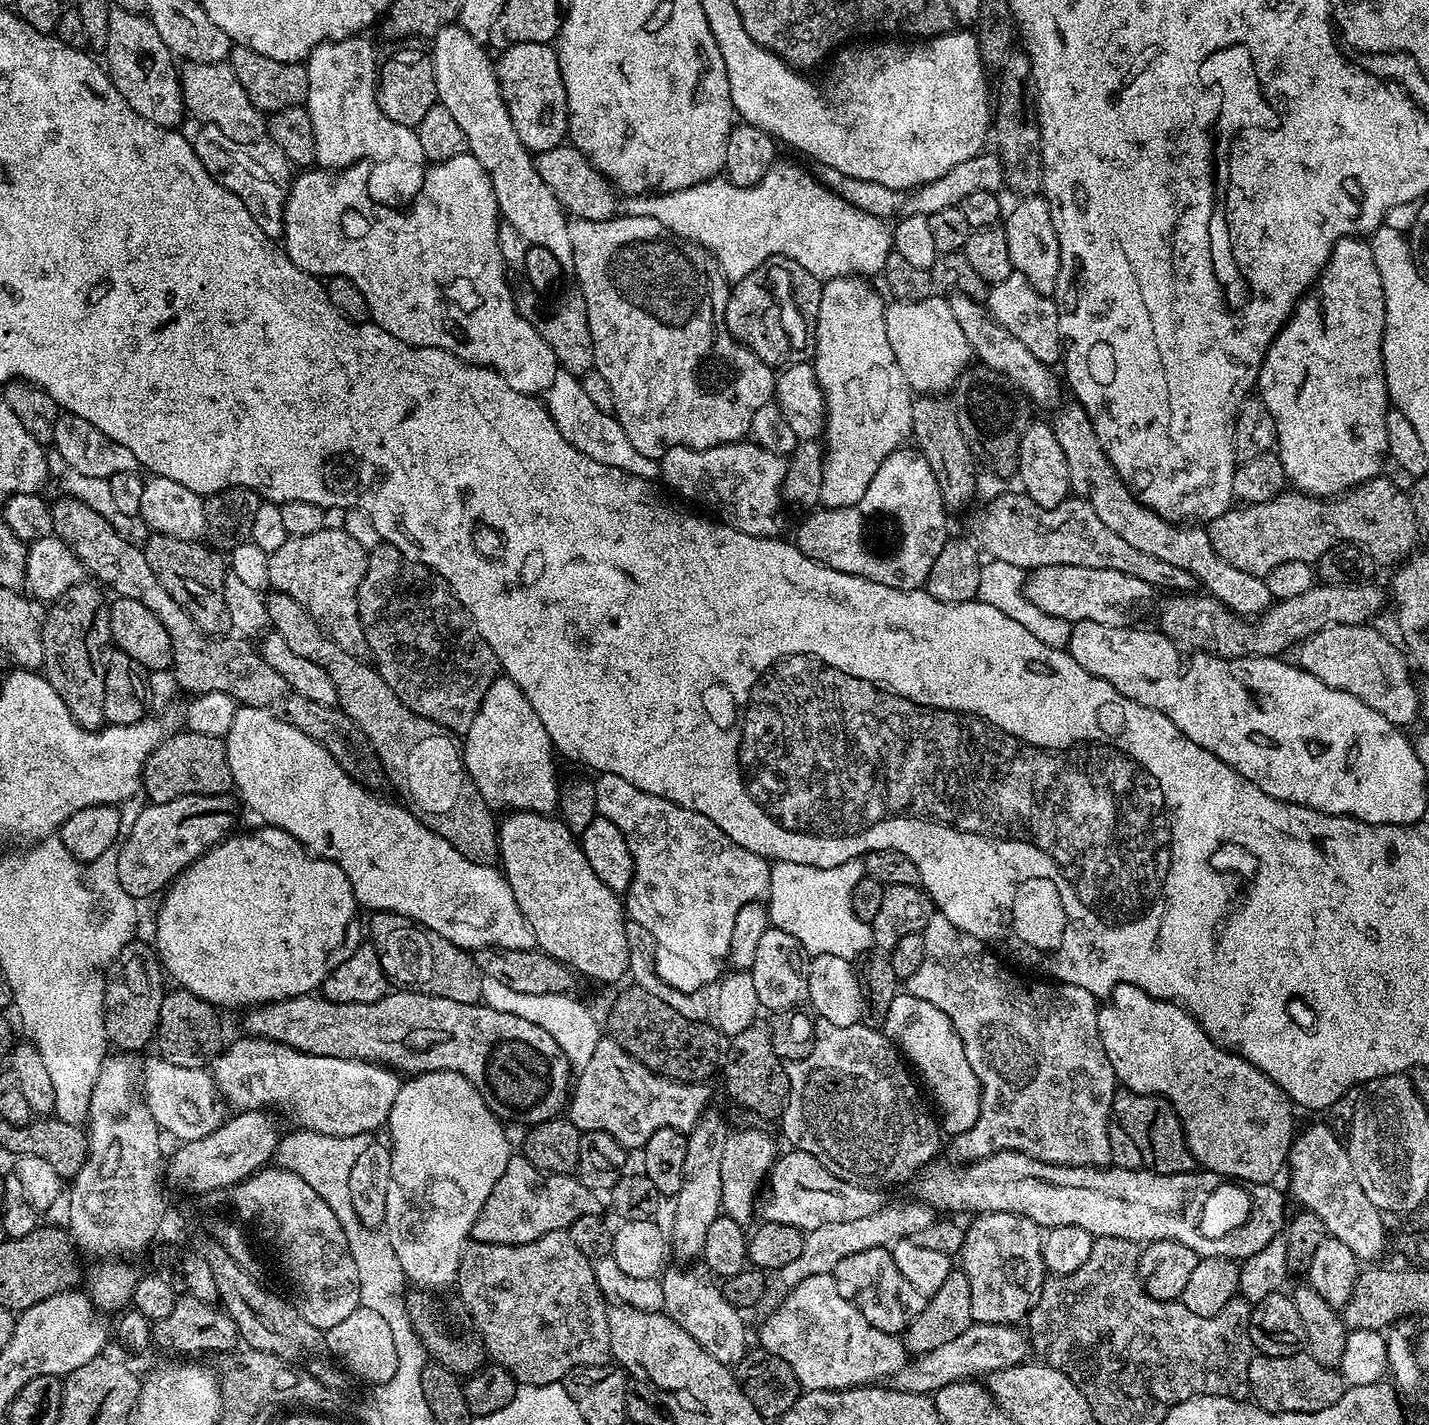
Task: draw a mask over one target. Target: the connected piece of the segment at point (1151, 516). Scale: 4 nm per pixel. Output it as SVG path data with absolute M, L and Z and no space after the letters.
M1061 403L1055 409L1054 415L1056 417L1051 417L1050 423L1062 446L1062 454L1066 454L1066 470L1070 470L1072 492L1079 499L1090 502L1098 518L1102 518L1102 522L1106 522L1106 526L1110 526L1114 534L1119 534L1137 550L1143 550L1145 554L1150 554L1162 562L1170 562L1170 566L1186 570L1207 595L1219 604L1224 604L1236 615L1259 618L1268 611L1270 597L1263 575L1255 576L1244 568L1235 568L1228 561L1231 559L1214 550L1212 540L1203 527L1181 526L1171 520L1164 520L1157 512L1141 504L1135 492L1114 470L1110 458L1106 458L1098 442L1098 434L1094 434L1094 426L1081 404Z

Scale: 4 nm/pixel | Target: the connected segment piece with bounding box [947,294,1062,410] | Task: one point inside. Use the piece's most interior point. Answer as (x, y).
(993, 346)

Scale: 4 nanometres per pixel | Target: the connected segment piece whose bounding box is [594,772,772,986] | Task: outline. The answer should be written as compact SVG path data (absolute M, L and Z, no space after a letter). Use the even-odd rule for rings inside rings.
M605 772L595 777L594 783L597 813L610 818L610 822L622 830L622 838L626 838L626 846L630 846L630 854L634 858L634 878L626 893L627 919L650 930L656 939L657 949L664 951L665 948L674 959L681 960L692 971L697 985L708 986L711 980L719 981L726 968L734 918L738 918L738 912L747 904L767 897L772 864L722 834L722 830L706 818L706 814L698 814L666 798L646 794L646 790L630 786L630 782L618 774Z

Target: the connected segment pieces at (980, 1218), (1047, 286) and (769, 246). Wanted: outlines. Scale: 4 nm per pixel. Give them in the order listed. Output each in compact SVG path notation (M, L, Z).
M982 1212L971 1217L964 1230L962 1250L958 1257L958 1268L970 1282L970 1314L977 1324L1019 1325L1036 1304L1046 1279L1044 1266L1044 1238L1038 1222L1030 1222L1022 1214L1005 1212Z
M1043 195L1025 196L1015 202L1017 204L1009 212L1007 209L1002 220L1012 267L1027 278L1038 294L1055 297L1060 273L1060 247L1054 222L1050 218L1050 206Z
M773 164L770 171L754 186L743 188L734 186L726 178L703 180L677 192L644 193L638 196L624 196L617 201L617 213L628 217L654 218L668 230L684 240L701 244L712 257L720 263L725 278L735 282L746 278L750 270L762 266L773 256L785 256L798 266L810 270L822 282L839 276L863 276L883 273L886 258L894 250L892 246L892 228L881 217L866 214L850 202L846 202L836 192L831 192L804 168L796 164Z

